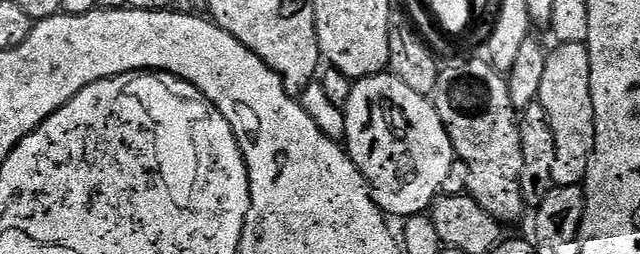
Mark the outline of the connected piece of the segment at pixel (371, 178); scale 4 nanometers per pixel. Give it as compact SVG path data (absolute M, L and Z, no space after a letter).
M383 72L359 78L351 85L344 113L346 113L344 149L356 164L356 168L360 168L360 172L370 183L371 191L377 198L379 206L387 215L399 214L399 219L402 220L429 211L429 206L433 207L436 199L443 193L444 182L456 159L450 134L433 101L427 95L408 88L408 84L404 84L404 80L400 80L397 74Z

